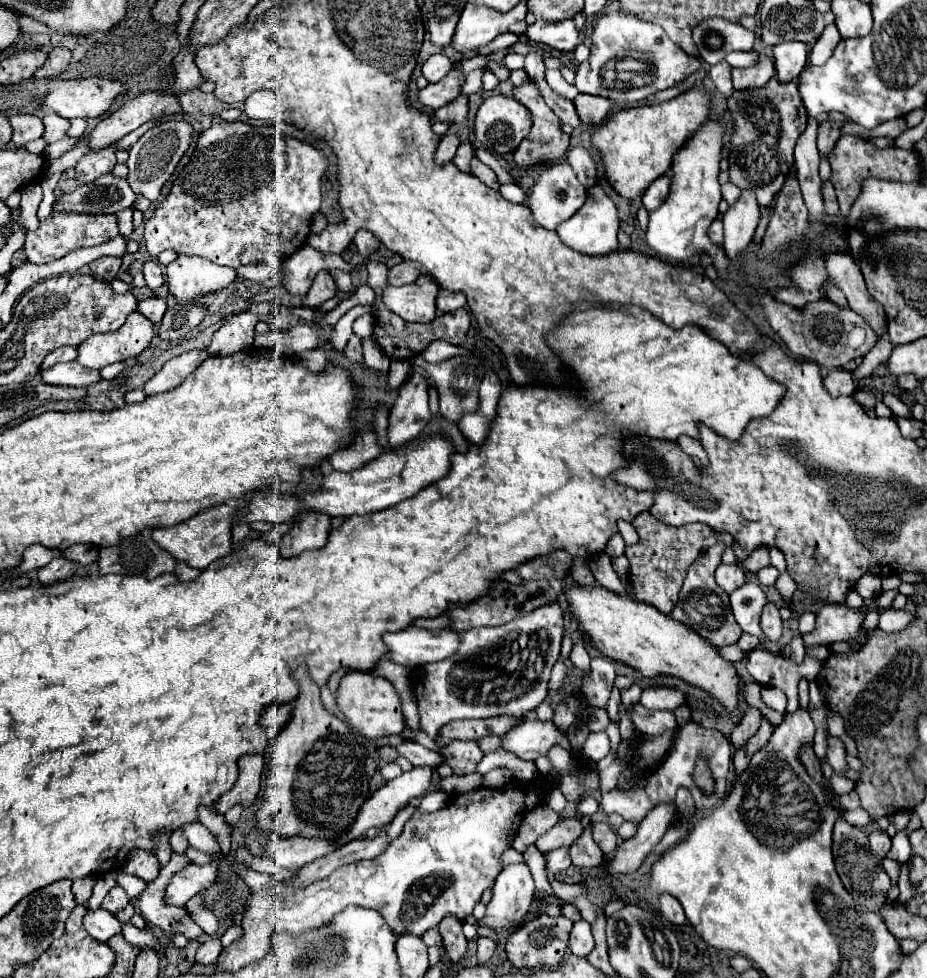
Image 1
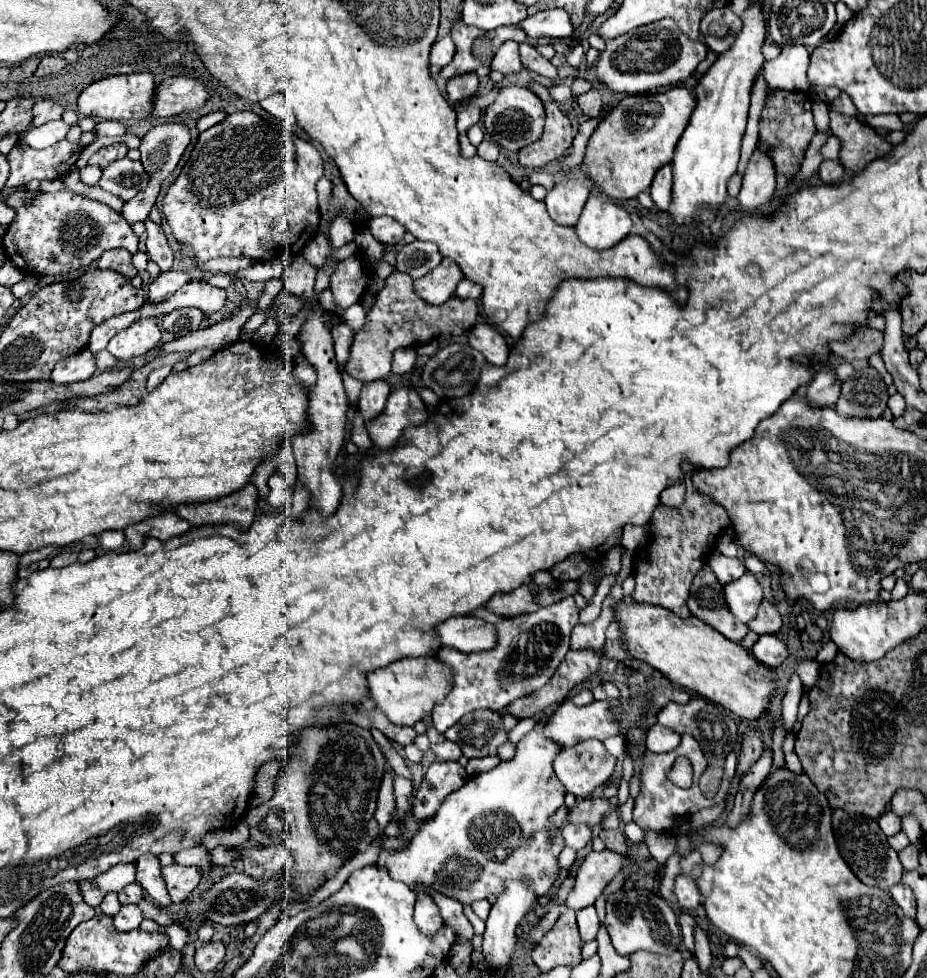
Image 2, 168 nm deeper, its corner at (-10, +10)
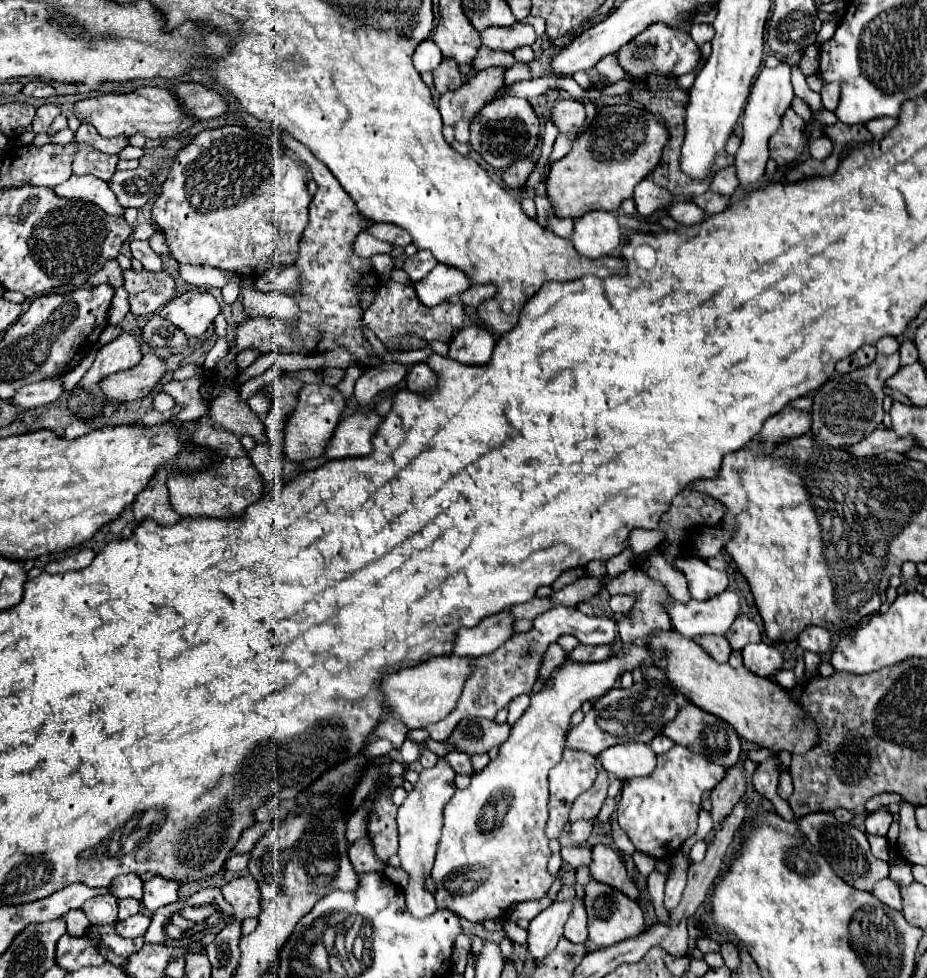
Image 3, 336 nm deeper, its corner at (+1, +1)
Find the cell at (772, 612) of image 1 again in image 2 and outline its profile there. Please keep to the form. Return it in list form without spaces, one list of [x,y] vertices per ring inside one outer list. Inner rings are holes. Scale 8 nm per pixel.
[[[766,600],[760,604],[756,618],[748,624],[748,628],[760,636],[762,634],[776,634],[780,630],[780,626],[782,626],[782,618],[780,618],[776,606]]]

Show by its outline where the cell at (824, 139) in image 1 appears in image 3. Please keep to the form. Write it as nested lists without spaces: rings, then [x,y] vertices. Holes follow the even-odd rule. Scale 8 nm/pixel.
[[[835,83],[823,85],[821,97],[823,97],[823,107],[827,111],[835,111],[837,109],[837,103],[839,103],[839,87]]]

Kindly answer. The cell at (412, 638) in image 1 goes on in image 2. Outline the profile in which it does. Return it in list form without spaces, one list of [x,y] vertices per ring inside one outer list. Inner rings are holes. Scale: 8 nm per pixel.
[[[474,616],[448,618],[436,628],[440,642],[460,652],[492,650],[496,646],[496,626]]]

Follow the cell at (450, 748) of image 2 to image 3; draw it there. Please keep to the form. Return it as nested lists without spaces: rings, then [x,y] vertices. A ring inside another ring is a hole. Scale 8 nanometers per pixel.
[[[451,751],[451,753],[447,753],[443,759],[455,769],[455,773],[469,773],[469,775],[471,775],[471,759],[469,759],[465,753]]]

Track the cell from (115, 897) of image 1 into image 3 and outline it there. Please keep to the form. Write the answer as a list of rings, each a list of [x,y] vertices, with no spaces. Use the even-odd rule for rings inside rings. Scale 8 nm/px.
[[[121,899],[119,901],[119,921],[131,917],[131,915],[137,915],[139,913],[139,901],[135,899]]]

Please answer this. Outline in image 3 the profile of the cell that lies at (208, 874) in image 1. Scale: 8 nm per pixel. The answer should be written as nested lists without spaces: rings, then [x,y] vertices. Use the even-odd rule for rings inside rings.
[[[155,875],[153,879],[143,883],[143,905],[153,913],[159,907],[177,901],[177,889],[179,889],[177,881]]]

